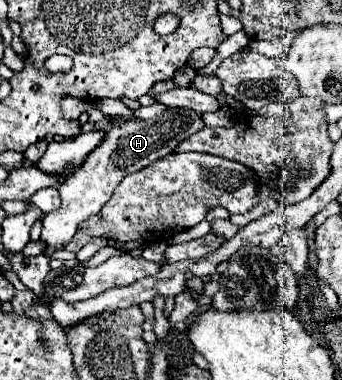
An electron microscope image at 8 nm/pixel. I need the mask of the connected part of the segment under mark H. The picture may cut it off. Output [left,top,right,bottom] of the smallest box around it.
[42,109,204,255]

